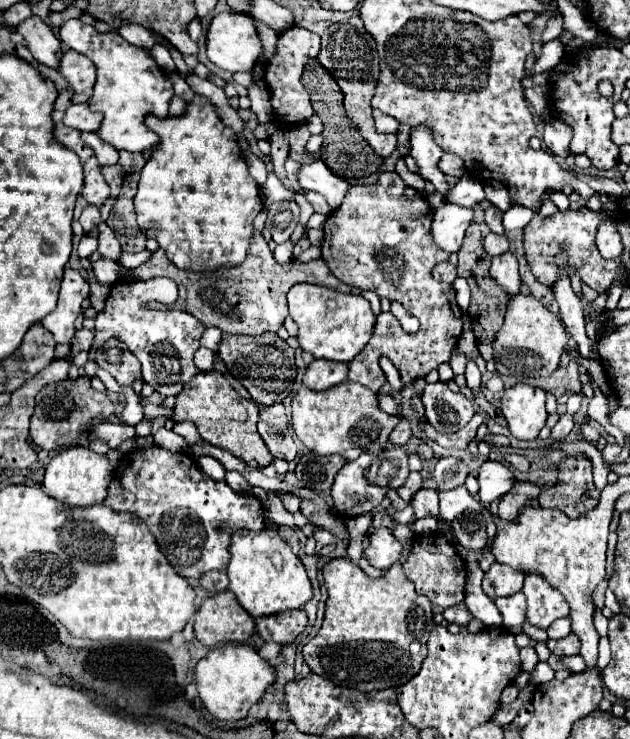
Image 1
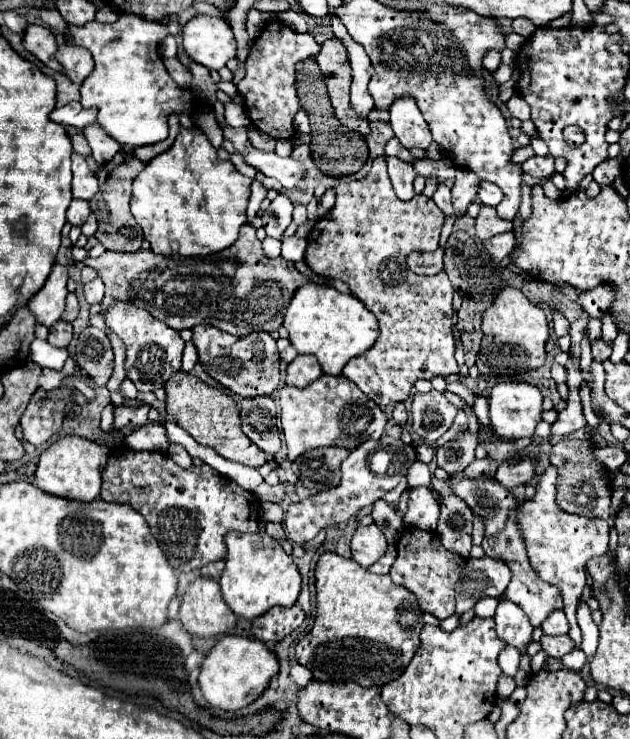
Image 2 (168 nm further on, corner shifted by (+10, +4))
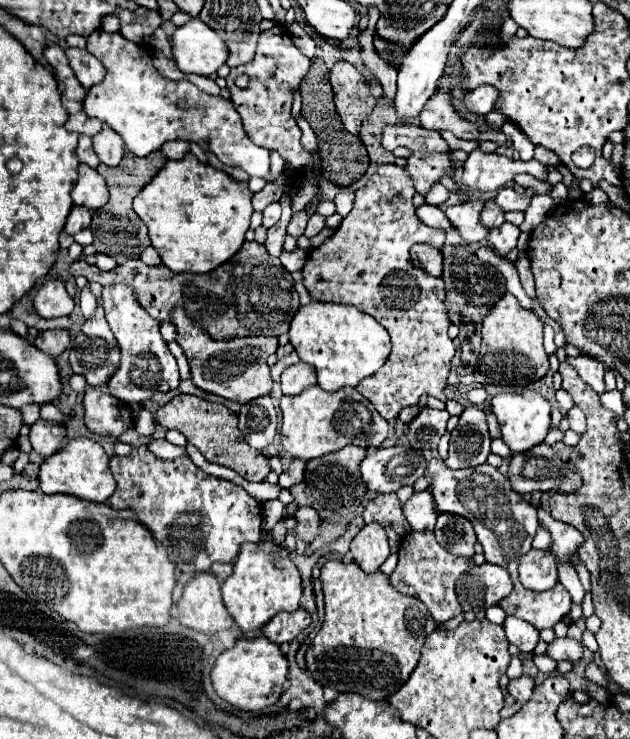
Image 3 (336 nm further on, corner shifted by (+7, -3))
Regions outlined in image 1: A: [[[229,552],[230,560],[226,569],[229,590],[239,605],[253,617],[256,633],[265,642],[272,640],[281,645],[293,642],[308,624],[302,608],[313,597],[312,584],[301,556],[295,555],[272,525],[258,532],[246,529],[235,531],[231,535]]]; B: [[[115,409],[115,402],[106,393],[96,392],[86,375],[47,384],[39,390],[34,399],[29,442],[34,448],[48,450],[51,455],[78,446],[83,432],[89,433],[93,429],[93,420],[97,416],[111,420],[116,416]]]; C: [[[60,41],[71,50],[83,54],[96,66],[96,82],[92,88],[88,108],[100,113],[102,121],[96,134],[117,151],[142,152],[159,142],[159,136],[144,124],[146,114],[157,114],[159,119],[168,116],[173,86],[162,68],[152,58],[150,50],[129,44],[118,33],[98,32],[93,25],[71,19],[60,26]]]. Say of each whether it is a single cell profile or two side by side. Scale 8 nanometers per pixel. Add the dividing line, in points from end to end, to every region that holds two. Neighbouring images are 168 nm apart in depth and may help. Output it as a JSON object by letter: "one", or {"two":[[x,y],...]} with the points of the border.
{"A":{"two":[[301,609],[287,609],[253,618]]},"B":"one","C":"one"}

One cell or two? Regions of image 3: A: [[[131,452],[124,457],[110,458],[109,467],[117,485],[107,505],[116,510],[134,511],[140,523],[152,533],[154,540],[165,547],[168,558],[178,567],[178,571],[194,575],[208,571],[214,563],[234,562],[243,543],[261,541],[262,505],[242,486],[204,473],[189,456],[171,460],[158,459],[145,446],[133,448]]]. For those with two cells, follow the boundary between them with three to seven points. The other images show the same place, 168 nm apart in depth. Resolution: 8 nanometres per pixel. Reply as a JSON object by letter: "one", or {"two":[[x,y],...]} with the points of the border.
{"A":"one"}

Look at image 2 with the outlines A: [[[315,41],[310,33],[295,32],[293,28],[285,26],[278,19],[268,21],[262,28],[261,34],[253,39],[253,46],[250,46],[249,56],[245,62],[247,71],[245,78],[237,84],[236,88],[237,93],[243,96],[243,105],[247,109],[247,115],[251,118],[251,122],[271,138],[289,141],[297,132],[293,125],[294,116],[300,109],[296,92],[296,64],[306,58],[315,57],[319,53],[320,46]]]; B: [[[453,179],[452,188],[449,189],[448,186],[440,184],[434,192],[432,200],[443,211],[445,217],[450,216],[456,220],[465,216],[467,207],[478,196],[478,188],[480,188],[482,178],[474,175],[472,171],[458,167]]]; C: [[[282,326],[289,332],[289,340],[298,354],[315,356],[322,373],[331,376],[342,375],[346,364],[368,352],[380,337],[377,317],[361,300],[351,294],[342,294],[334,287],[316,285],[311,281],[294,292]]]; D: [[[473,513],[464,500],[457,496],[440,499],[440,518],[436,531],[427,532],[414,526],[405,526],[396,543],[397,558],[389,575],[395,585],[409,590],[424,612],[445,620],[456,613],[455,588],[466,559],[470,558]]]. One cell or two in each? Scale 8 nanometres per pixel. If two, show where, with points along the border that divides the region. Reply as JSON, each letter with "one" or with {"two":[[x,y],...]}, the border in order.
{"A":"one","B":{"two":[[450,189],[452,205],[458,210],[465,211]]},"C":"one","D":{"two":[[436,531],[436,536],[446,549],[461,555],[465,559]]}}

